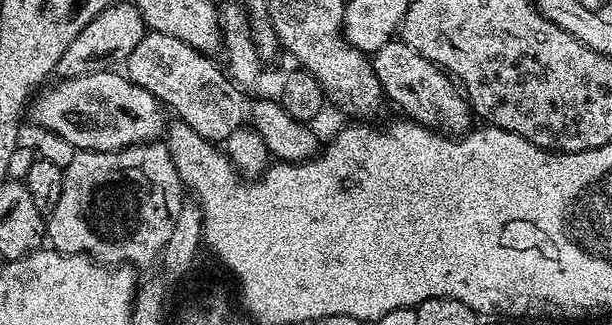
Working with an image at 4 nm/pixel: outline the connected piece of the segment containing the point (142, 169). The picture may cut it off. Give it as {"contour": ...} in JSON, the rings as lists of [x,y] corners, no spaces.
{"contour":[[[161,140],[147,141],[144,145],[130,145],[127,149],[113,149],[107,153],[92,153],[89,151],[75,152],[74,158],[62,171],[62,190],[60,200],[56,207],[46,217],[46,241],[49,248],[55,249],[58,253],[84,253],[93,257],[100,265],[107,267],[139,267],[138,265],[153,266],[162,256],[162,249],[165,248],[172,236],[176,219],[184,204],[184,186],[180,175],[176,171],[176,163],[172,163],[170,152]]]}

